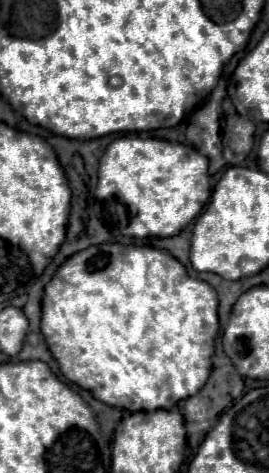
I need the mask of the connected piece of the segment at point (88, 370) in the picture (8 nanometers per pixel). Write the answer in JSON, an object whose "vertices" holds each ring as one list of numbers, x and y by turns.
{"vertices":[[102,243,96,247,88,247,84,251,74,253,58,271,56,275,50,279,50,283,44,289,44,299,42,299,42,335,46,337,48,349,52,351,52,355,56,357,56,361,60,363,60,371,66,379,70,379,72,383,80,385,82,389,88,389,90,393,94,393,94,397,106,405,112,407,120,407,120,409,142,409,142,411,156,411,156,409,170,409,174,403,178,403,180,399,192,397,196,395,212,369,212,353,214,353,214,337,220,329,218,325,218,297,216,291,200,279,192,279,184,265,174,259,168,251,164,249,156,249,148,245,142,246,126,246,120,243]]}

